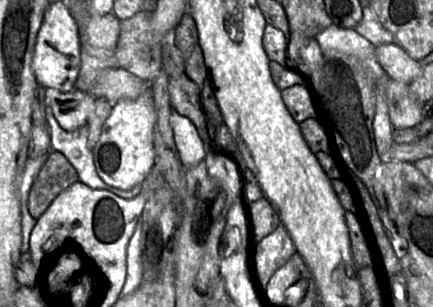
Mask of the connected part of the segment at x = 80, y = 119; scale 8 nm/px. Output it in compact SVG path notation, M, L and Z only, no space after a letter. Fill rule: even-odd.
M42 88L44 104L48 106L59 125L73 131L87 125L96 97L89 92L73 89L63 93L54 88Z

